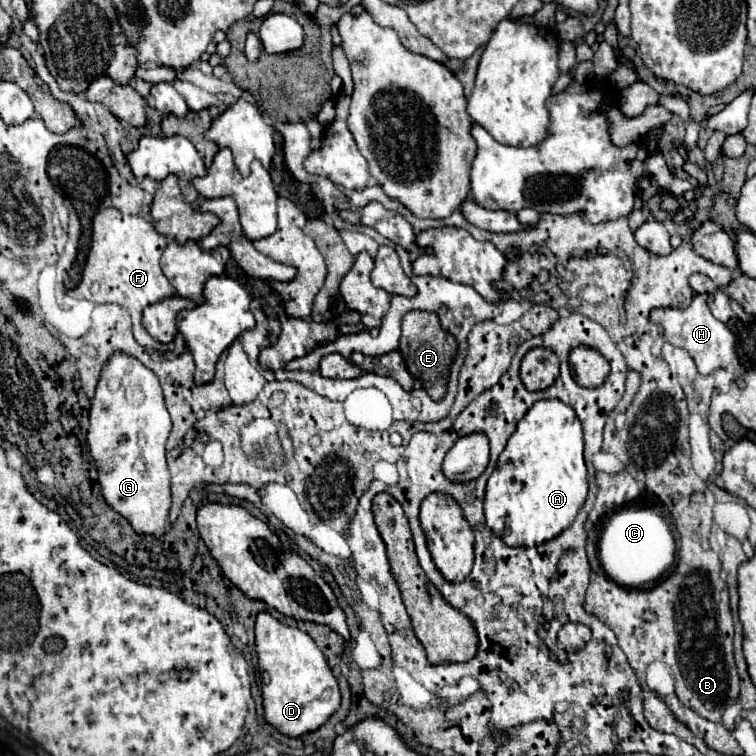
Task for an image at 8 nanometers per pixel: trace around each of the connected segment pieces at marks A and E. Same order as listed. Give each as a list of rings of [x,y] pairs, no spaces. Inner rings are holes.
[[[560,399],[536,401],[518,421],[486,485],[486,525],[510,547],[534,547],[554,539],[582,509],[588,493],[582,459],[584,433],[576,413]]]
[[[410,311],[402,319],[402,339],[398,351],[402,353],[406,367],[410,375],[420,381],[422,389],[434,399],[440,401],[446,395],[446,383],[450,377],[450,365],[452,365],[452,355],[456,355],[456,339],[440,327],[438,315],[428,313],[428,311]]]

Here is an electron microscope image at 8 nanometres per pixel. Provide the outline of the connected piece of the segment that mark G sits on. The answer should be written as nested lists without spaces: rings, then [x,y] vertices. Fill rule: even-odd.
[[[116,353],[102,369],[96,395],[90,407],[88,449],[98,467],[98,481],[106,503],[118,511],[134,527],[138,535],[160,537],[168,531],[168,513],[172,505],[170,471],[166,463],[166,439],[172,431],[172,419],[164,403],[162,387],[154,371],[144,367],[138,359]]]

